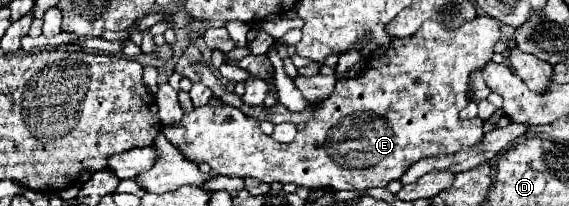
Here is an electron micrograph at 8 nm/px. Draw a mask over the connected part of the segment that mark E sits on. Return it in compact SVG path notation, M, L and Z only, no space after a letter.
M477 16L477 18L473 18L473 20L465 22L465 24L461 24L459 28L445 28L445 26L437 24L435 20L425 22L413 36L401 38L401 40L393 40L393 42L391 42L391 48L387 48L387 52L385 52L383 56L379 56L379 58L369 58L367 64L365 64L365 68L363 68L365 72L361 72L357 78L337 80L333 94L331 94L327 100L315 104L313 118L307 122L307 126L305 126L301 132L297 132L295 140L289 142L289 144L275 142L271 136L267 136L267 134L261 132L259 122L257 122L255 118L247 118L239 108L233 108L233 106L227 106L227 104L215 104L215 106L207 104L207 106L195 108L193 112L183 114L181 124L173 124L173 126L169 126L169 130L167 130L167 126L165 126L163 132L165 132L167 140L169 140L175 148L181 150L181 154L185 156L185 160L193 160L193 164L203 164L203 162L205 162L205 164L211 166L211 170L213 170L215 174L239 176L239 178L257 178L257 180L263 180L263 182L267 182L267 184L273 184L273 182L281 182L281 184L295 182L297 186L307 186L307 188L313 188L313 190L317 190L317 188L327 188L327 186L329 186L331 190L385 188L389 182L399 180L399 178L407 172L407 168L409 168L411 164L415 164L417 160L421 160L421 158L435 156L435 154L439 154L439 152L457 152L457 150L461 150L461 148L465 148L465 146L473 146L473 144L481 142L481 138L483 138L483 120L481 120L481 118L461 120L461 118L459 118L459 112L461 112L461 108L465 108L465 106L469 104L469 96L467 96L467 90L469 90L467 78L469 78L469 74L471 74L473 70L481 68L483 64L487 64L487 62L491 60L491 56L493 56L493 46L499 42L499 38L501 38L501 30L499 30L497 20L487 18L487 16Z

